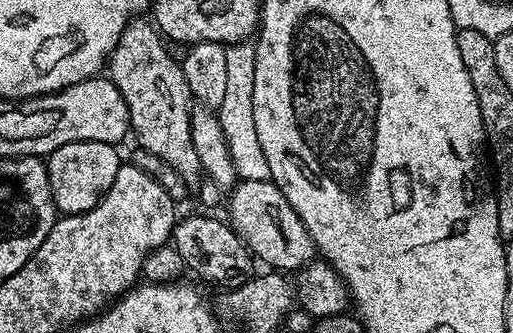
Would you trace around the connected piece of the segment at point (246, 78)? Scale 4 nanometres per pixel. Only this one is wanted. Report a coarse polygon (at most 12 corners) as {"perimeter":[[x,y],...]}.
{"perimeter":[[251,43],[225,48],[217,116],[239,181],[270,181],[253,123]]}

